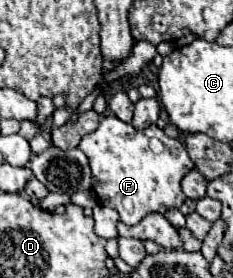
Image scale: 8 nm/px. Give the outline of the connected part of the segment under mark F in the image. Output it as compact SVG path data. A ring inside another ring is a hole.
M104 115L98 129L86 133L78 147L88 157L92 189L100 197L98 201L116 209L122 223L136 225L148 213L166 213L168 209L178 209L186 201L180 181L194 163L188 157L186 147L178 139L170 139L158 125L138 131L116 115Z

